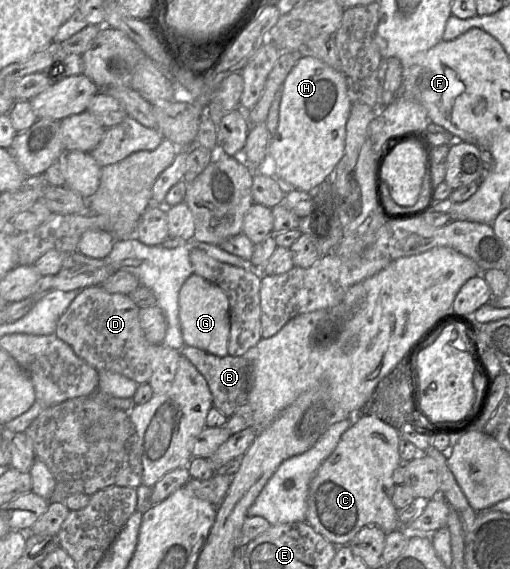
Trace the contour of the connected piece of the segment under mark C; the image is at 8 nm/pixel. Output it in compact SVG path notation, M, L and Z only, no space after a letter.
M360 413L353 419L351 426L343 433L334 451L324 460L311 480L307 500L307 523L326 540L337 547L348 545L355 535L367 525L377 525L385 532L403 528L408 533L431 534L447 526L449 504L440 494L431 498L421 515L409 525L402 527L398 519L398 509L392 502L396 484L393 471L400 464L399 430L386 424L376 416Z

